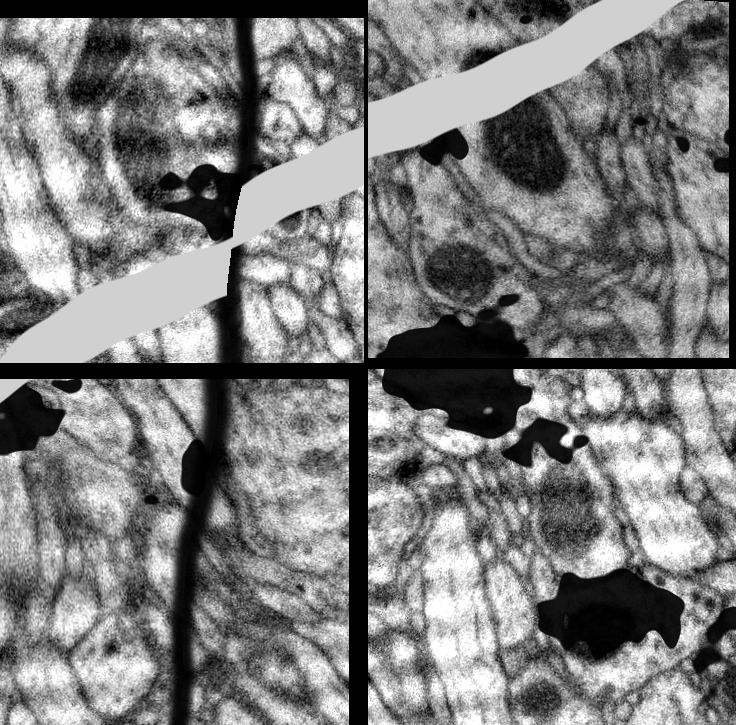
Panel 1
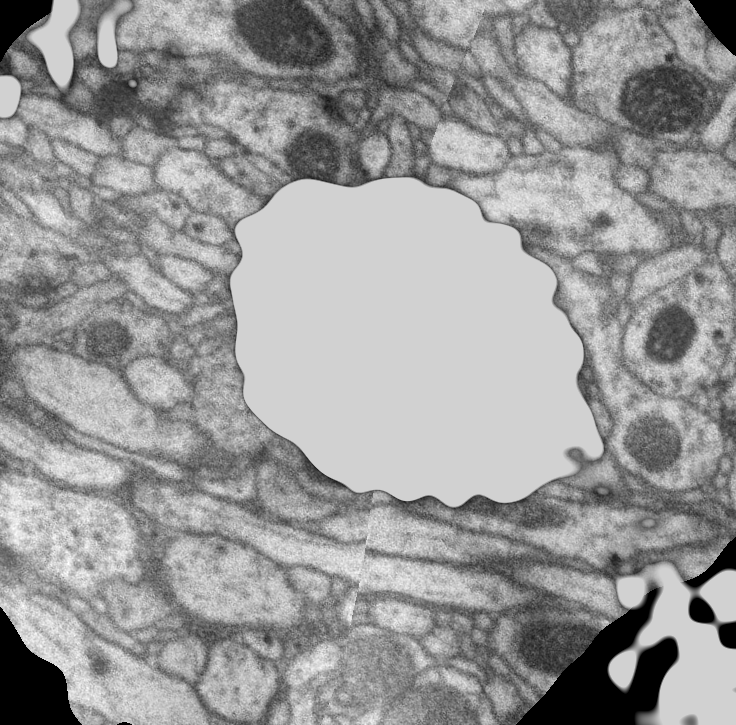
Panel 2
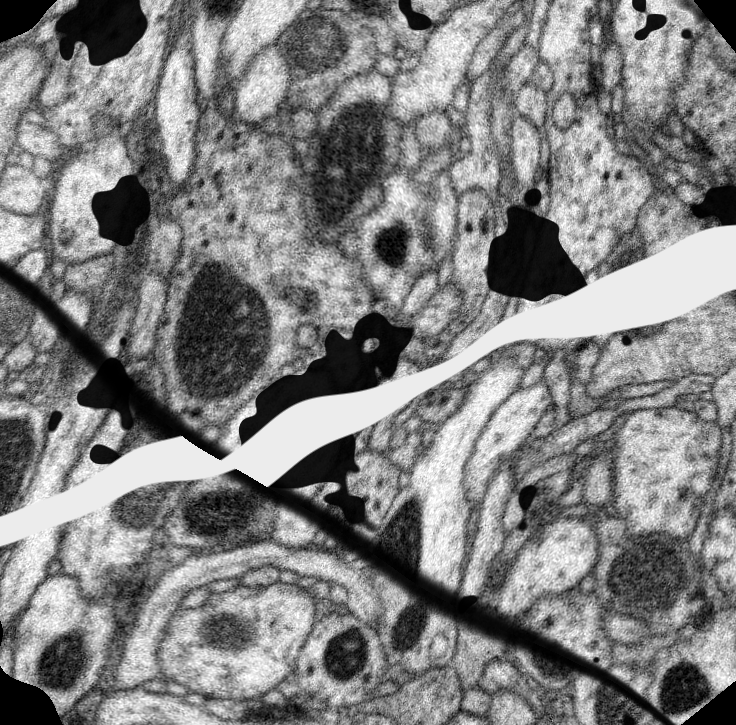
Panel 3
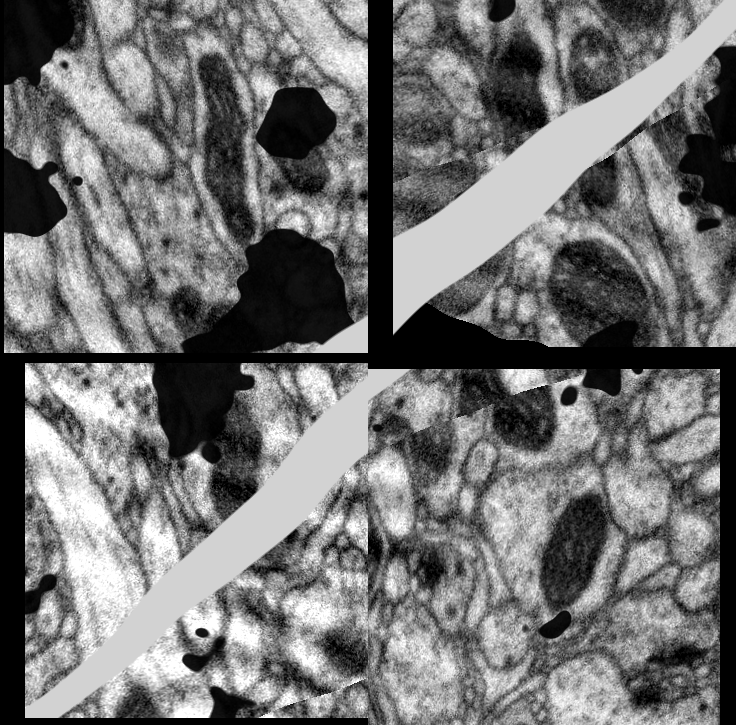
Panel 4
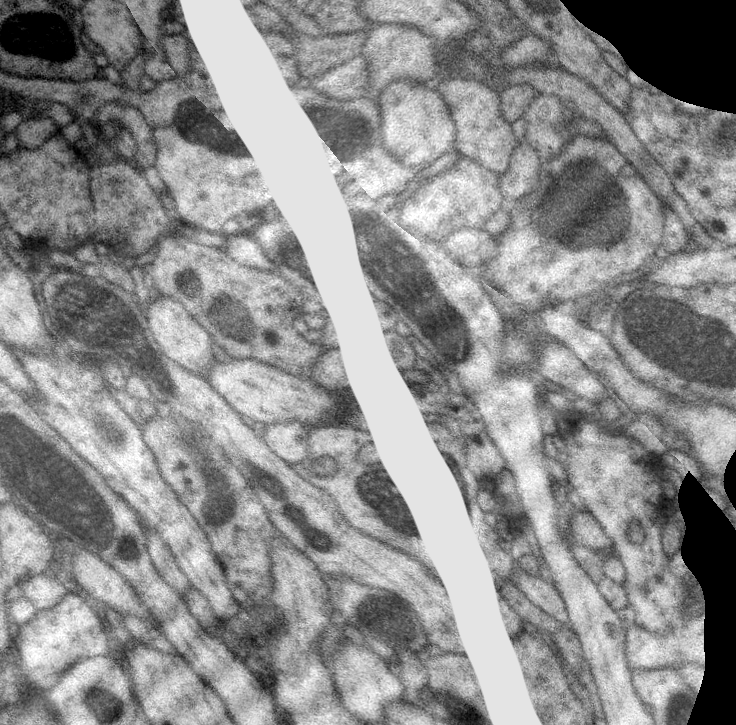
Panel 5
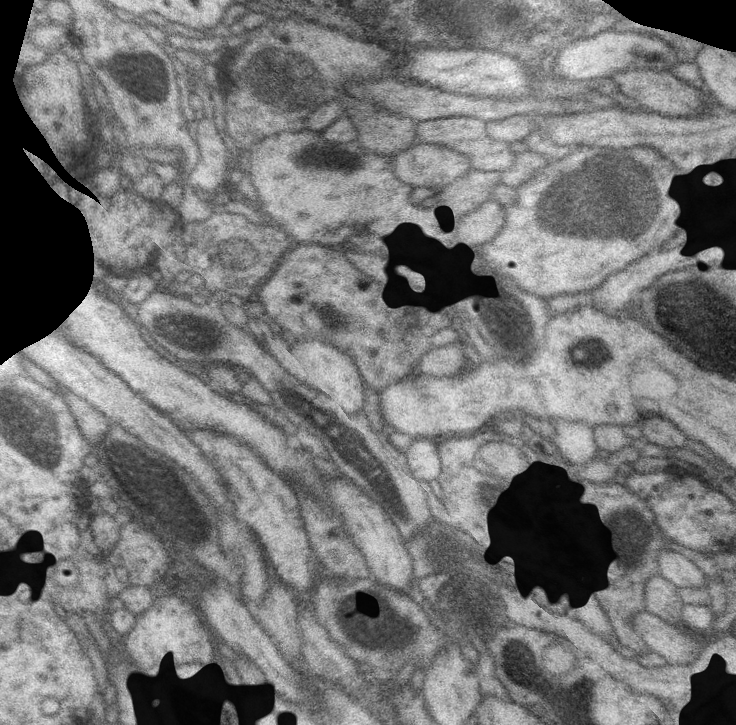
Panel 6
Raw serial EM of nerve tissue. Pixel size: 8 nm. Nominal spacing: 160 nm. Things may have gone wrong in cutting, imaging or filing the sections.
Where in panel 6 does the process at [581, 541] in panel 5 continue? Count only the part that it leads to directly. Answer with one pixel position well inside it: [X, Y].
[679, 571]

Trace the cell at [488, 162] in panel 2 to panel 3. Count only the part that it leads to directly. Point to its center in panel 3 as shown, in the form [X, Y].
[516, 415]

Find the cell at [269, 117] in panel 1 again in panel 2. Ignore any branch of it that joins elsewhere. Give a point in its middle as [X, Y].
[85, 164]

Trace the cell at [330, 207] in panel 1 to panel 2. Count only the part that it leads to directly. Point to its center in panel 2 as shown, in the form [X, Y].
[129, 177]

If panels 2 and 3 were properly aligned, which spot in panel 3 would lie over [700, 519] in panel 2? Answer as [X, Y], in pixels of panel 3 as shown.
[110, 663]

